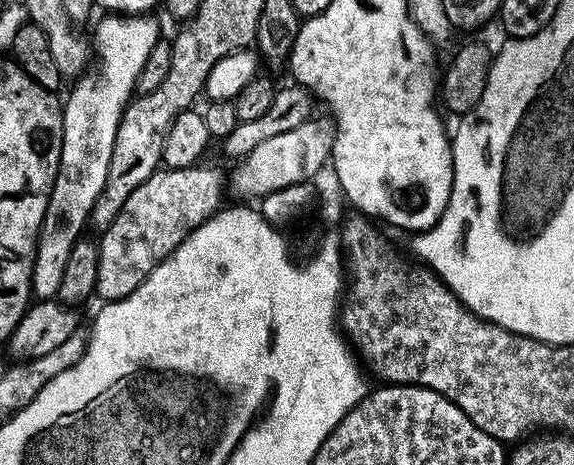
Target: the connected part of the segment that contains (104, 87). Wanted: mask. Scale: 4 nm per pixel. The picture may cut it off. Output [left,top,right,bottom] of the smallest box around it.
[30,16,160,300]

